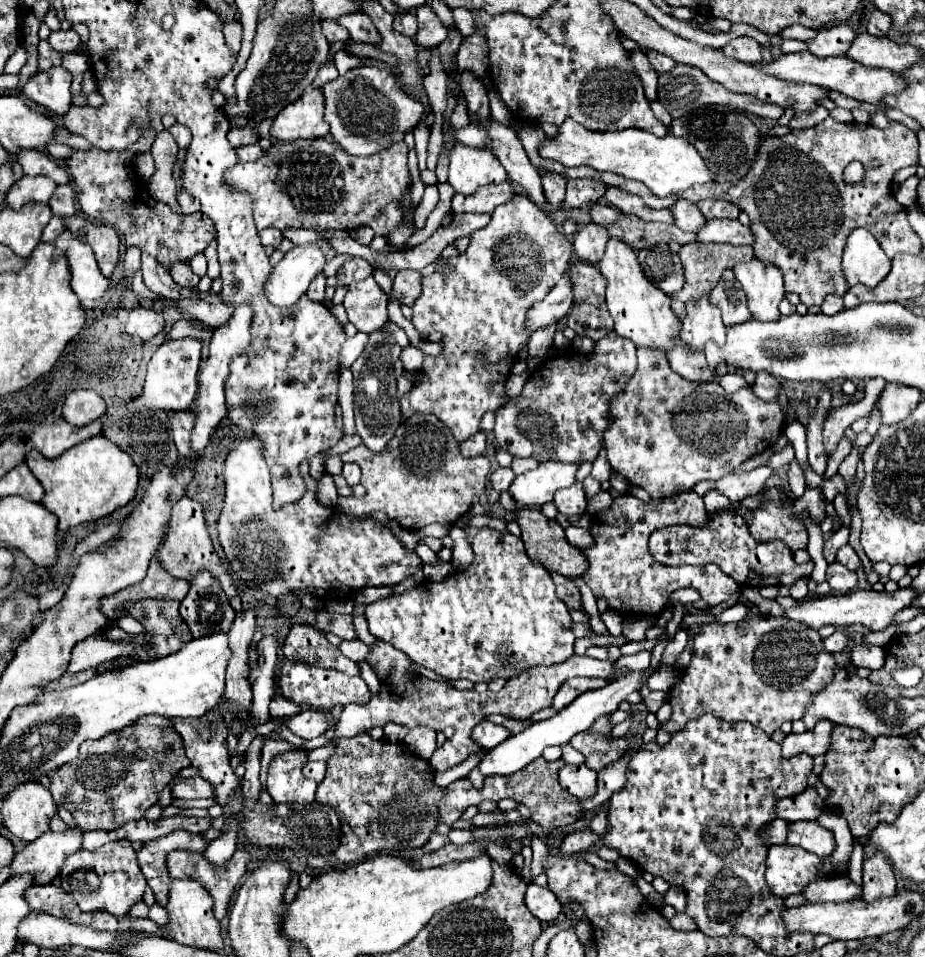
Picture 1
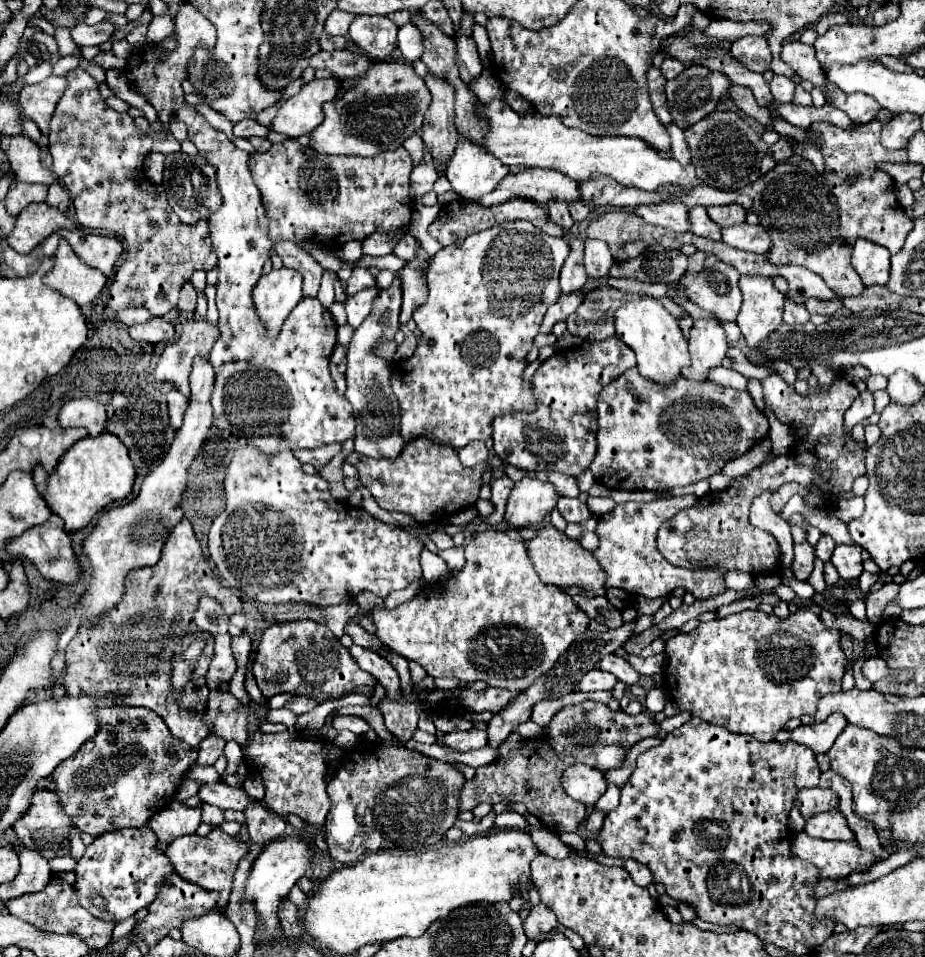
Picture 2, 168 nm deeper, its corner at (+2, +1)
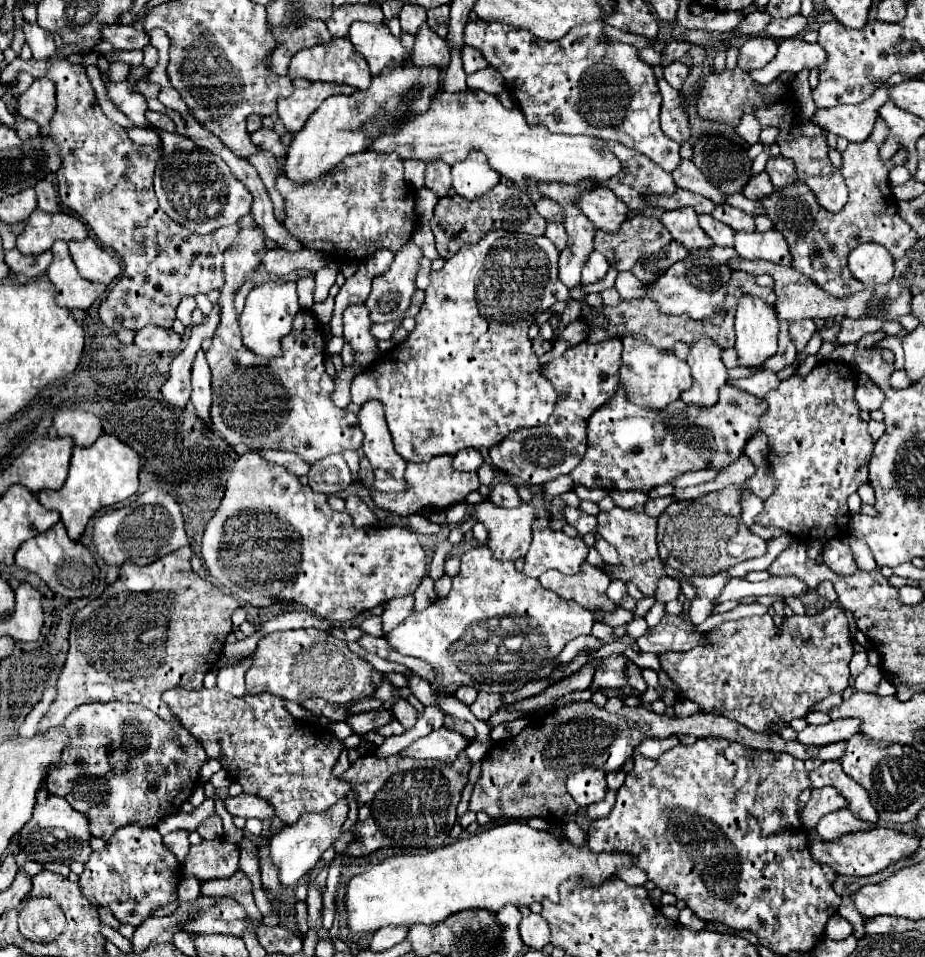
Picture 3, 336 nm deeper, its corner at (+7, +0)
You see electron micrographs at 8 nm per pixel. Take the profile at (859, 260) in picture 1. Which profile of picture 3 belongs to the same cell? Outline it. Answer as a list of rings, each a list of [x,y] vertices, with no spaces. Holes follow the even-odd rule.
[[[861,243],[849,253],[849,271],[865,285],[881,285],[893,277],[893,257],[877,243]]]

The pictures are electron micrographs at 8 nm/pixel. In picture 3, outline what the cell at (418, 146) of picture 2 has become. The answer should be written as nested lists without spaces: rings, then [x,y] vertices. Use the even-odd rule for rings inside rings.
[[[405,159],[405,179],[413,189],[421,189],[425,185],[425,163],[419,159]]]

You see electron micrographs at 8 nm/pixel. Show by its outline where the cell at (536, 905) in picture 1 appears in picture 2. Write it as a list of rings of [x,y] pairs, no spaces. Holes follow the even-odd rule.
[[[542,904],[530,908],[530,914],[528,918],[524,920],[524,932],[528,936],[528,940],[536,940],[536,938],[542,938],[546,934],[550,934],[554,928],[558,926],[558,920],[556,920],[556,914],[548,908],[544,908]]]

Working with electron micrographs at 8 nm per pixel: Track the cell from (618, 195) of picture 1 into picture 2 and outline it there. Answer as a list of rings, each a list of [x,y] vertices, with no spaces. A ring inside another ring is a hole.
[[[662,202],[654,206],[638,206],[634,208],[638,216],[642,216],[646,222],[664,226],[674,232],[688,232],[688,206],[682,202]]]

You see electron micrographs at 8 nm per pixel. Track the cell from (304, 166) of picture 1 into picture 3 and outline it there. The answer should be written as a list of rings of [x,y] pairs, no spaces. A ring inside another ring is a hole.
[[[363,151],[343,159],[343,169],[333,169],[311,183],[293,183],[283,175],[283,165],[279,165],[279,175],[275,179],[275,189],[285,201],[285,219],[283,227],[303,243],[307,249],[323,251],[329,259],[357,263],[367,255],[373,255],[377,249],[399,251],[411,237],[417,225],[415,215],[415,195],[411,185],[407,187],[403,179],[403,159],[397,153],[375,153]]]

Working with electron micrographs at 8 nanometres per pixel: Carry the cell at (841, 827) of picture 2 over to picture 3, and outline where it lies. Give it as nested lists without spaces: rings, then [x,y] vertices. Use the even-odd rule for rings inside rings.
[[[845,809],[827,813],[825,817],[821,817],[821,821],[815,827],[817,835],[825,841],[827,839],[839,839],[847,833],[865,831],[865,829],[871,829],[871,827],[867,827],[867,823],[859,823],[859,819],[853,819],[851,811],[845,811]]]

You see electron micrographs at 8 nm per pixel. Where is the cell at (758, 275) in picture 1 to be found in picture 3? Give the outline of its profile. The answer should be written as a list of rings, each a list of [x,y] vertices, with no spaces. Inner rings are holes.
[[[745,293],[737,305],[735,333],[741,367],[761,367],[777,351],[779,319],[775,309],[765,299]]]

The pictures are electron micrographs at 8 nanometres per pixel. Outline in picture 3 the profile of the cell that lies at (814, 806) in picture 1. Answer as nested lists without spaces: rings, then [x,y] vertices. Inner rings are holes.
[[[821,787],[821,789],[811,789],[811,799],[809,803],[801,809],[799,819],[803,823],[803,827],[807,831],[811,831],[815,827],[815,823],[831,813],[831,811],[839,811],[843,809],[847,803],[845,799],[839,795],[839,791],[835,791],[835,787]]]

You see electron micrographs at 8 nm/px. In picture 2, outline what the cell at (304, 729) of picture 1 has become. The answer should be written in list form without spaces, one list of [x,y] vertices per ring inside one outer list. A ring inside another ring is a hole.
[[[336,716],[332,720],[332,724],[334,724],[336,730],[350,730],[350,732],[354,732],[358,736],[362,736],[362,734],[366,734],[370,730],[368,722],[364,718],[360,718],[360,716]]]

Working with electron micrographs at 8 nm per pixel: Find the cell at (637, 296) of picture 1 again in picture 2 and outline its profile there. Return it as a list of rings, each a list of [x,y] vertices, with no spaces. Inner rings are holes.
[[[642,296],[640,300],[632,300],[618,308],[616,312],[616,336],[626,342],[638,360],[638,372],[658,384],[674,384],[676,378],[680,378],[680,370],[684,366],[690,366],[690,354],[688,344],[682,336],[682,330],[678,326],[678,320],[670,316],[670,312],[650,296]]]

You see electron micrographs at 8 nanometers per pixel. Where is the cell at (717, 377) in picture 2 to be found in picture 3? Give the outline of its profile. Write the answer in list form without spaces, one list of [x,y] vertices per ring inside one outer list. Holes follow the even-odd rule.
[[[757,371],[755,375],[747,377],[747,379],[727,379],[727,383],[735,389],[741,389],[741,391],[747,391],[751,395],[757,395],[757,397],[765,397],[767,391],[775,389],[779,385],[779,379],[775,377],[773,371]]]

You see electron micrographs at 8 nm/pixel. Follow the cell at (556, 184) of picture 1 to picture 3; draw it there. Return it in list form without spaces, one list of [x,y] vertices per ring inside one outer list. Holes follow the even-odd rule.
[[[547,223],[545,237],[549,237],[559,251],[563,251],[563,247],[567,245],[567,231],[565,231],[563,223]]]

